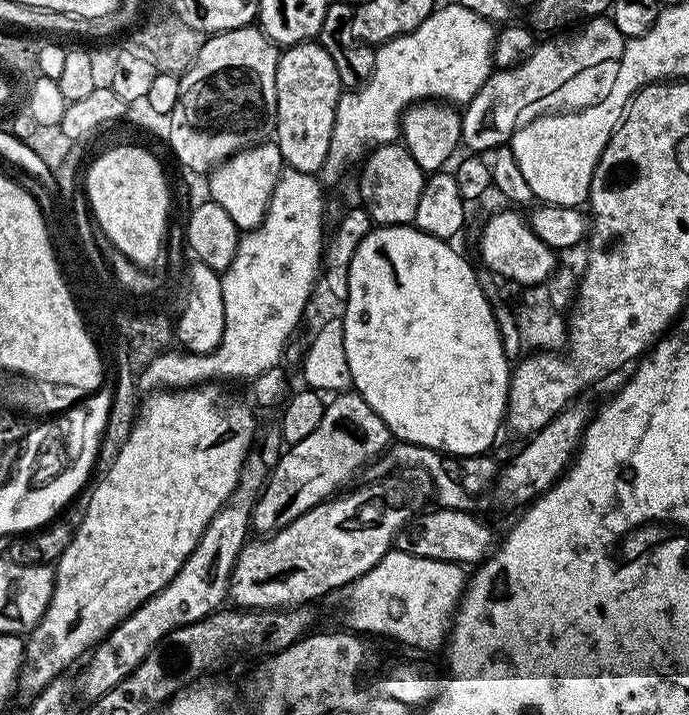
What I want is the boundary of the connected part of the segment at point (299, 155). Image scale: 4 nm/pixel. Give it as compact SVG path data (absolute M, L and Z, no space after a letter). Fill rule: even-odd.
M305 42L303 44L294 44L285 47L279 53L280 61L276 67L276 130L274 133L274 143L280 147L280 153L288 168L293 168L299 172L319 173L320 168L326 162L326 154L330 147L331 131L334 130L335 108L338 106L338 100L342 93L342 85L338 78L338 66L334 66L334 58L326 54L326 50L318 42Z

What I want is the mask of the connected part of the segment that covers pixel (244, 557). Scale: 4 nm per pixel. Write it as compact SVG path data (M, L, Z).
M392 478L372 482L376 484L364 484L353 492L345 491L335 498L329 498L286 527L263 538L256 538L260 540L253 539L245 543L236 559L232 581L228 587L231 603L236 603L233 605L244 610L283 610L293 606L304 606L309 602L316 602L312 600L318 599L319 596L328 596L337 589L354 583L366 574L394 548L396 536L414 516L411 486L404 480L388 479Z

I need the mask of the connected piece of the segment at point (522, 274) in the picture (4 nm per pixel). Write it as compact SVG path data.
M508 211L512 212L500 212L485 222L480 232L480 260L493 272L491 275L501 281L513 280L521 286L543 285L558 268L557 253L534 234L531 223L516 213L519 211Z

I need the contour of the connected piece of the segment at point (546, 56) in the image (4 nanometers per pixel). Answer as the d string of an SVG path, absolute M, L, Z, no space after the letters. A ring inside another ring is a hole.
M592 17L580 27L537 43L535 50L514 68L497 69L467 101L461 120L461 143L467 151L484 154L507 145L519 125L519 112L530 100L551 94L577 73L607 60L619 60L624 53L624 35L609 17Z

